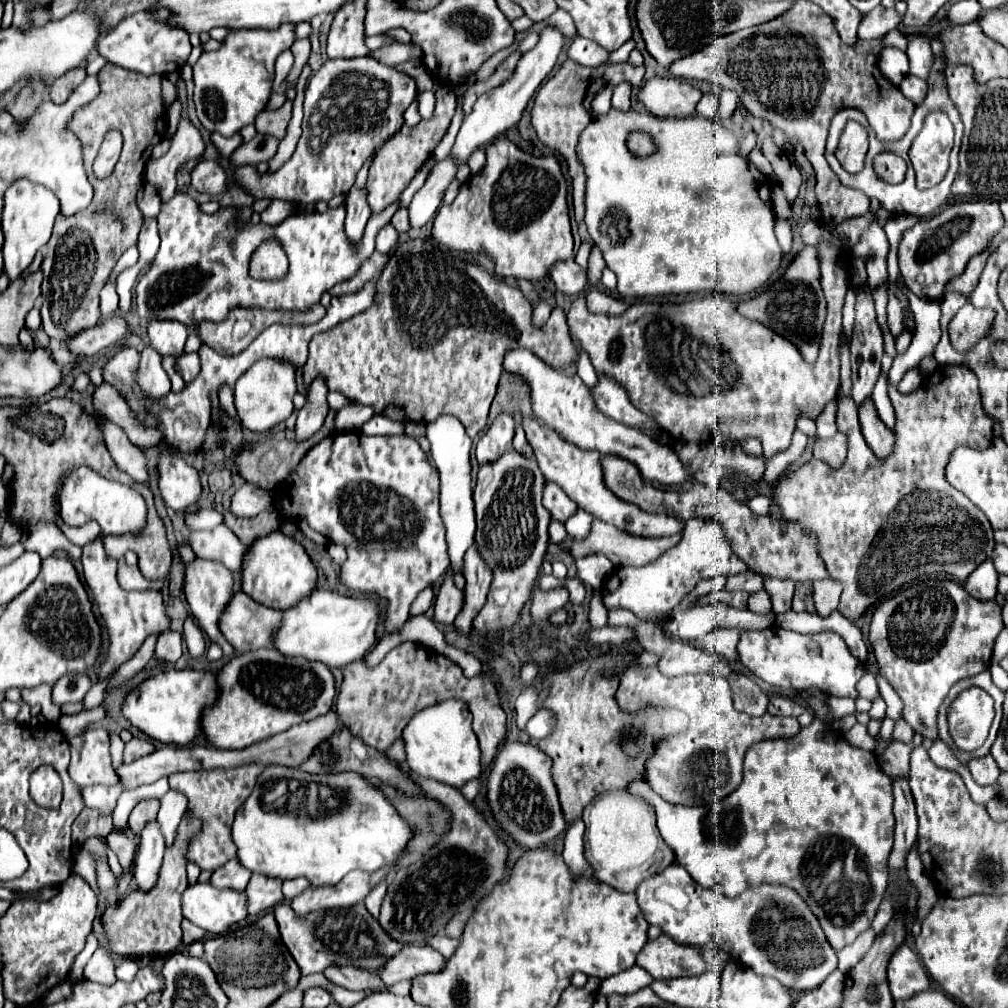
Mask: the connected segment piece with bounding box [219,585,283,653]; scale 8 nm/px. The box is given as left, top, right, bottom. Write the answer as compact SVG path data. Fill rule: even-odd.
M237 585L231 603L221 615L219 627L237 653L247 653L261 647L273 647L273 635L279 631L281 619L283 613L253 601Z

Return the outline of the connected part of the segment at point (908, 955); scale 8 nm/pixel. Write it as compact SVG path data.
M901 945L895 951L895 955L889 961L887 975L893 999L909 999L929 989L929 975L925 967L907 945Z

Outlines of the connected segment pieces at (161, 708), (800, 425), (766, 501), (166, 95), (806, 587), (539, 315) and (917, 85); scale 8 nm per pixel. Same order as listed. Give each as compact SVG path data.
M171 669L165 673L157 673L155 677L143 681L135 691L131 691L123 705L123 715L149 737L185 747L201 735L203 709L211 707L217 701L217 697L217 673L195 669Z
M800 417L797 420L796 428L805 433L808 438L815 439L817 437L815 421L810 418Z
M757 495L747 503L747 505L750 506L751 511L759 516L768 515L770 504L771 498L767 495Z
M163 77L161 83L163 83L163 101L165 101L167 109L169 109L171 103L177 99L177 87L175 87L175 83L171 83L167 77Z
M797 583L795 597L793 597L793 611L809 611L815 613L813 605L813 585L811 583Z
M539 303L533 311L533 325L543 325L547 319L549 319L549 313L551 313L551 307L547 303Z
M907 75L907 77L901 81L899 89L901 89L903 95L907 95L907 99L913 101L915 105L917 105L917 101L923 101L925 95L927 95L927 83L925 83L923 79L919 79L919 77L913 77L913 75Z

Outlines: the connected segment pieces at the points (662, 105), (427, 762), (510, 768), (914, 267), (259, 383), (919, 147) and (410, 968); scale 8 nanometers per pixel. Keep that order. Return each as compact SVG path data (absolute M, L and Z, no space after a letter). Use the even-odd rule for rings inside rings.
M653 77L637 89L637 99L657 117L695 115L695 105L701 97L699 89L671 77Z
M447 699L419 711L403 731L407 765L425 779L461 789L467 781L481 777L481 749L471 729L471 711L461 699Z
M505 743L493 761L489 775L489 803L495 819L521 845L535 849L555 841L565 829L559 795L551 779L551 759L529 743Z
M985 199L961 201L949 205L929 219L923 219L913 229L905 231L899 243L899 273L905 287L917 297L939 301L945 295L949 281L965 271L967 261L989 245L993 235L1001 231L1003 223L1005 221L999 203ZM977 245L981 245L983 249L979 249Z
M259 359L247 369L247 373L235 385L235 405L243 427L263 433L293 413L293 395L297 393L295 373L297 367L283 359Z
M931 111L909 149L909 159L915 169L915 185L919 189L931 189L943 179L949 167L951 147L953 123L945 111Z
M407 947L399 955L391 957L387 965L381 969L379 977L387 983L393 985L401 979L413 979L415 975L427 975L433 971L443 971L443 963L447 959L435 951L433 947Z

